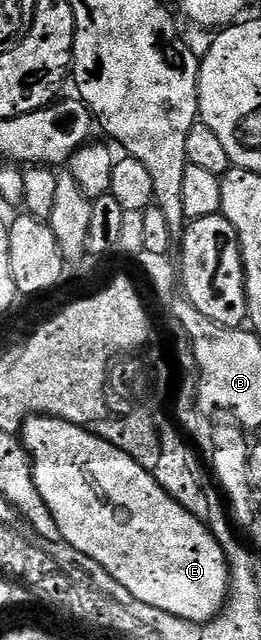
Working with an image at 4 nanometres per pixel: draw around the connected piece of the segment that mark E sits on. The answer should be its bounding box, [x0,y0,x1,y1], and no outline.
[19,414,229,624]

